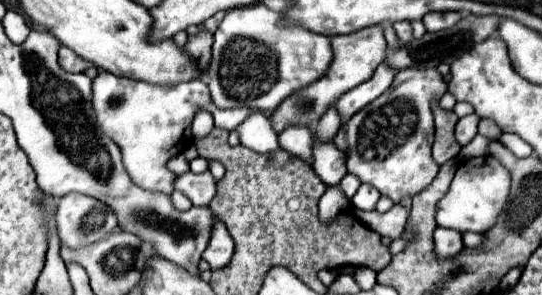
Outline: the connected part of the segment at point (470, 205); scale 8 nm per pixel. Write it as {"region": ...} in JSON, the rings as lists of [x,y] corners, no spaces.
{"region":[[[485,155],[485,157],[469,159],[457,169],[449,191],[437,203],[435,221],[439,227],[455,229],[459,233],[465,231],[487,233],[487,229],[495,227],[497,217],[505,209],[509,189],[511,189],[511,173],[499,161],[495,161],[495,157]]]}

